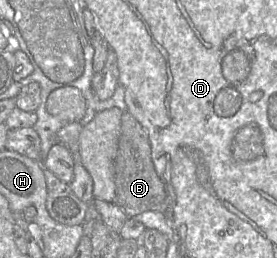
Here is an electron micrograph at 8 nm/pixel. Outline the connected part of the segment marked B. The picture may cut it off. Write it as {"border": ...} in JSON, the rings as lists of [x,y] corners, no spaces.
{"border":[[[127,111],[121,117],[120,136],[114,159],[116,195],[113,204],[119,206],[128,218],[146,211],[164,213],[167,209],[164,185],[157,176],[152,159],[147,132]]]}

